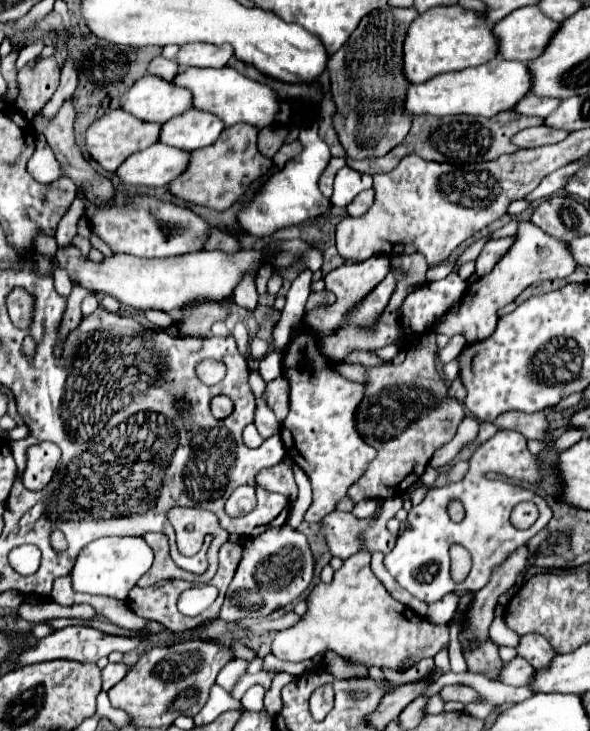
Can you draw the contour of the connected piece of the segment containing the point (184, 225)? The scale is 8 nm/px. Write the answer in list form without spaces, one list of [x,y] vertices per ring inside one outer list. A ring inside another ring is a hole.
[[[134,197],[128,205],[98,209],[90,223],[92,231],[96,231],[114,253],[130,253],[136,257],[170,257],[200,251],[208,231],[208,225],[190,209],[162,203],[152,197]]]

